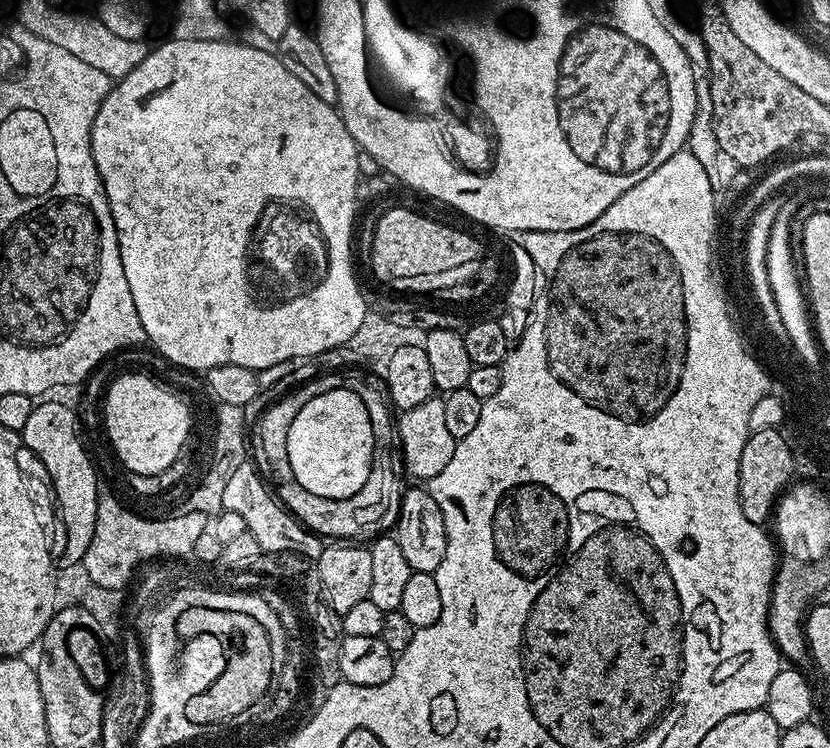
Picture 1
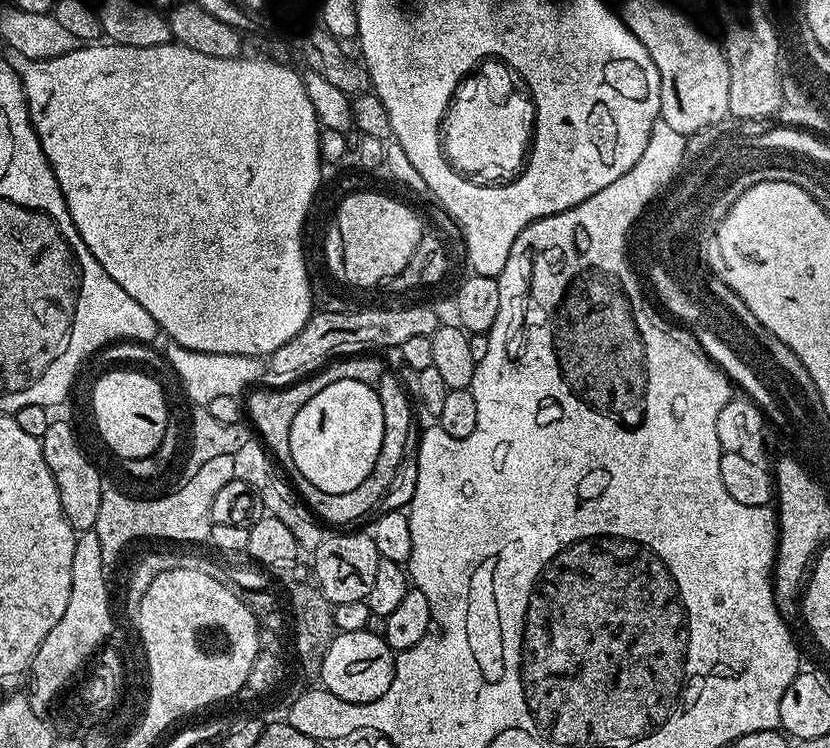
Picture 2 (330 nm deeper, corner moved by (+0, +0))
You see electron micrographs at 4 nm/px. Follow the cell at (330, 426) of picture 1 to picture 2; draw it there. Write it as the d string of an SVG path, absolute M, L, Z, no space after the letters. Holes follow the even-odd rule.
M336 379L336 388L320 392L320 396L296 416L296 428L290 428L290 434L290 451L296 452L292 468L319 490L343 494L345 488L352 488L352 484L364 480L364 472L371 468L372 460L376 460L381 449L386 433L379 394L366 382Z

